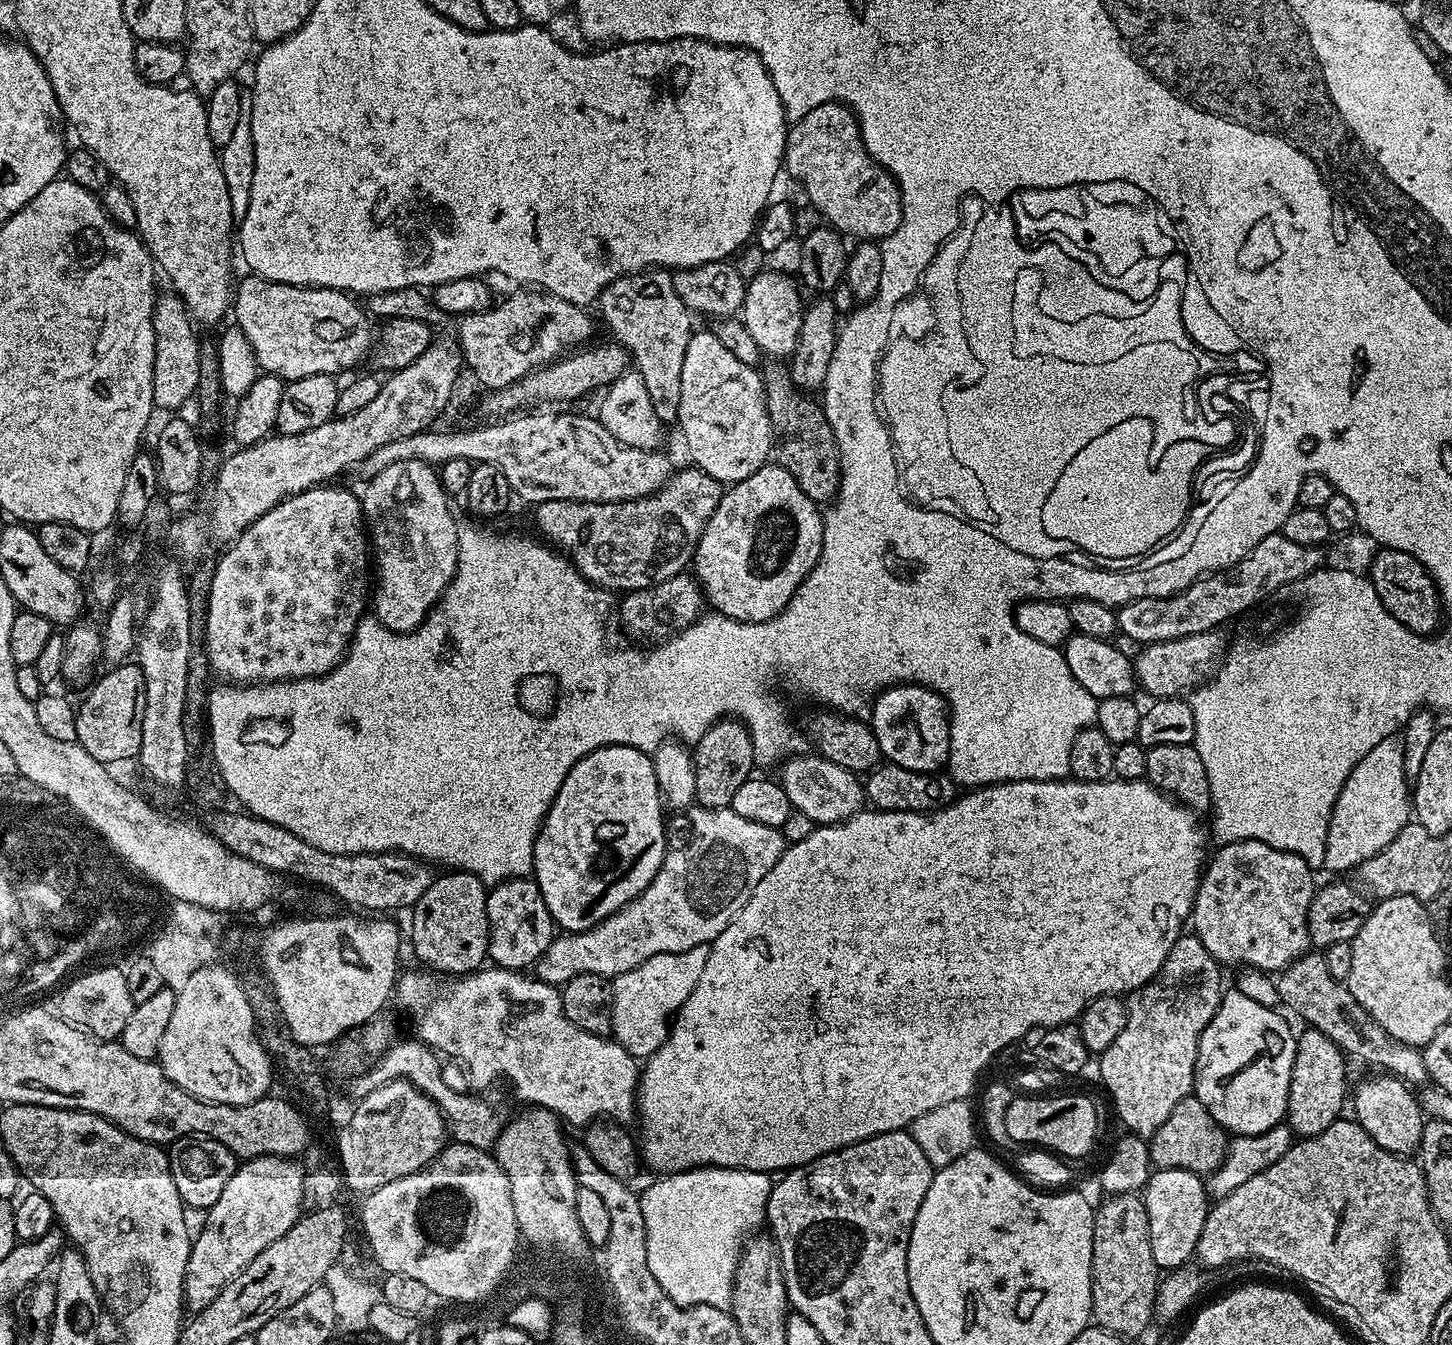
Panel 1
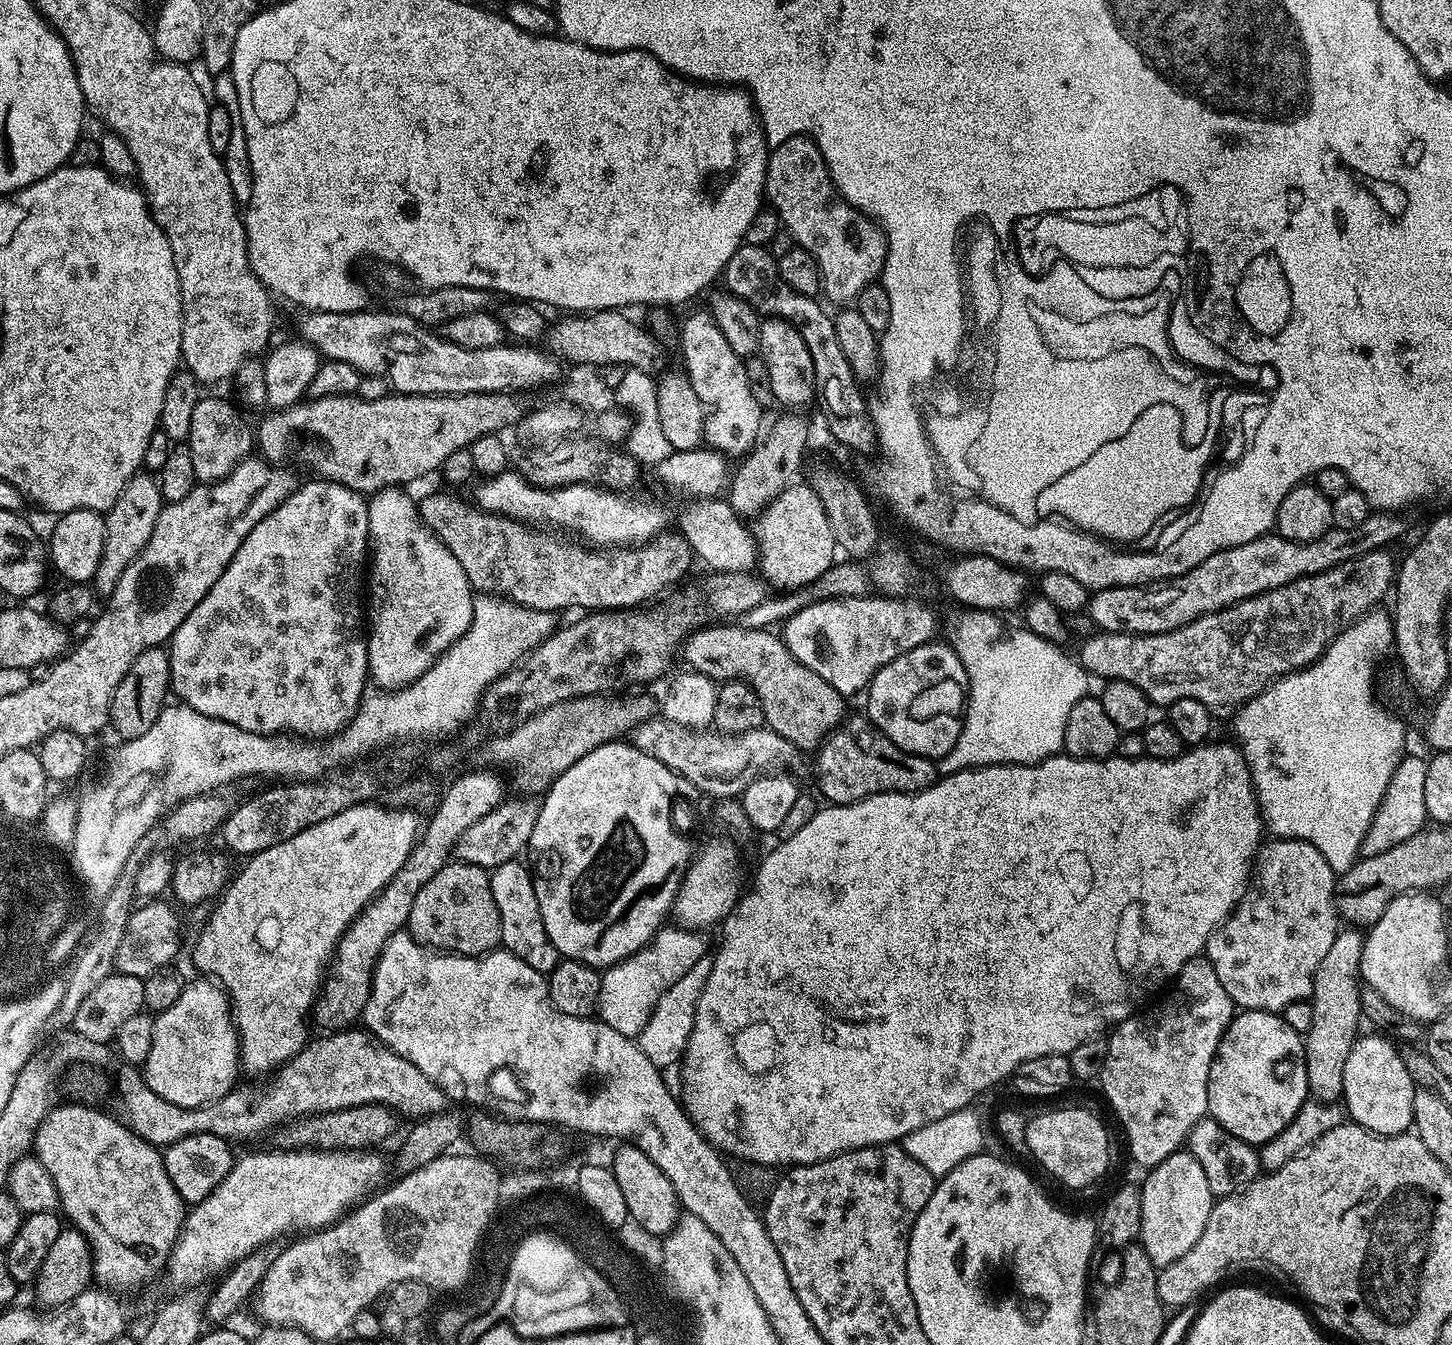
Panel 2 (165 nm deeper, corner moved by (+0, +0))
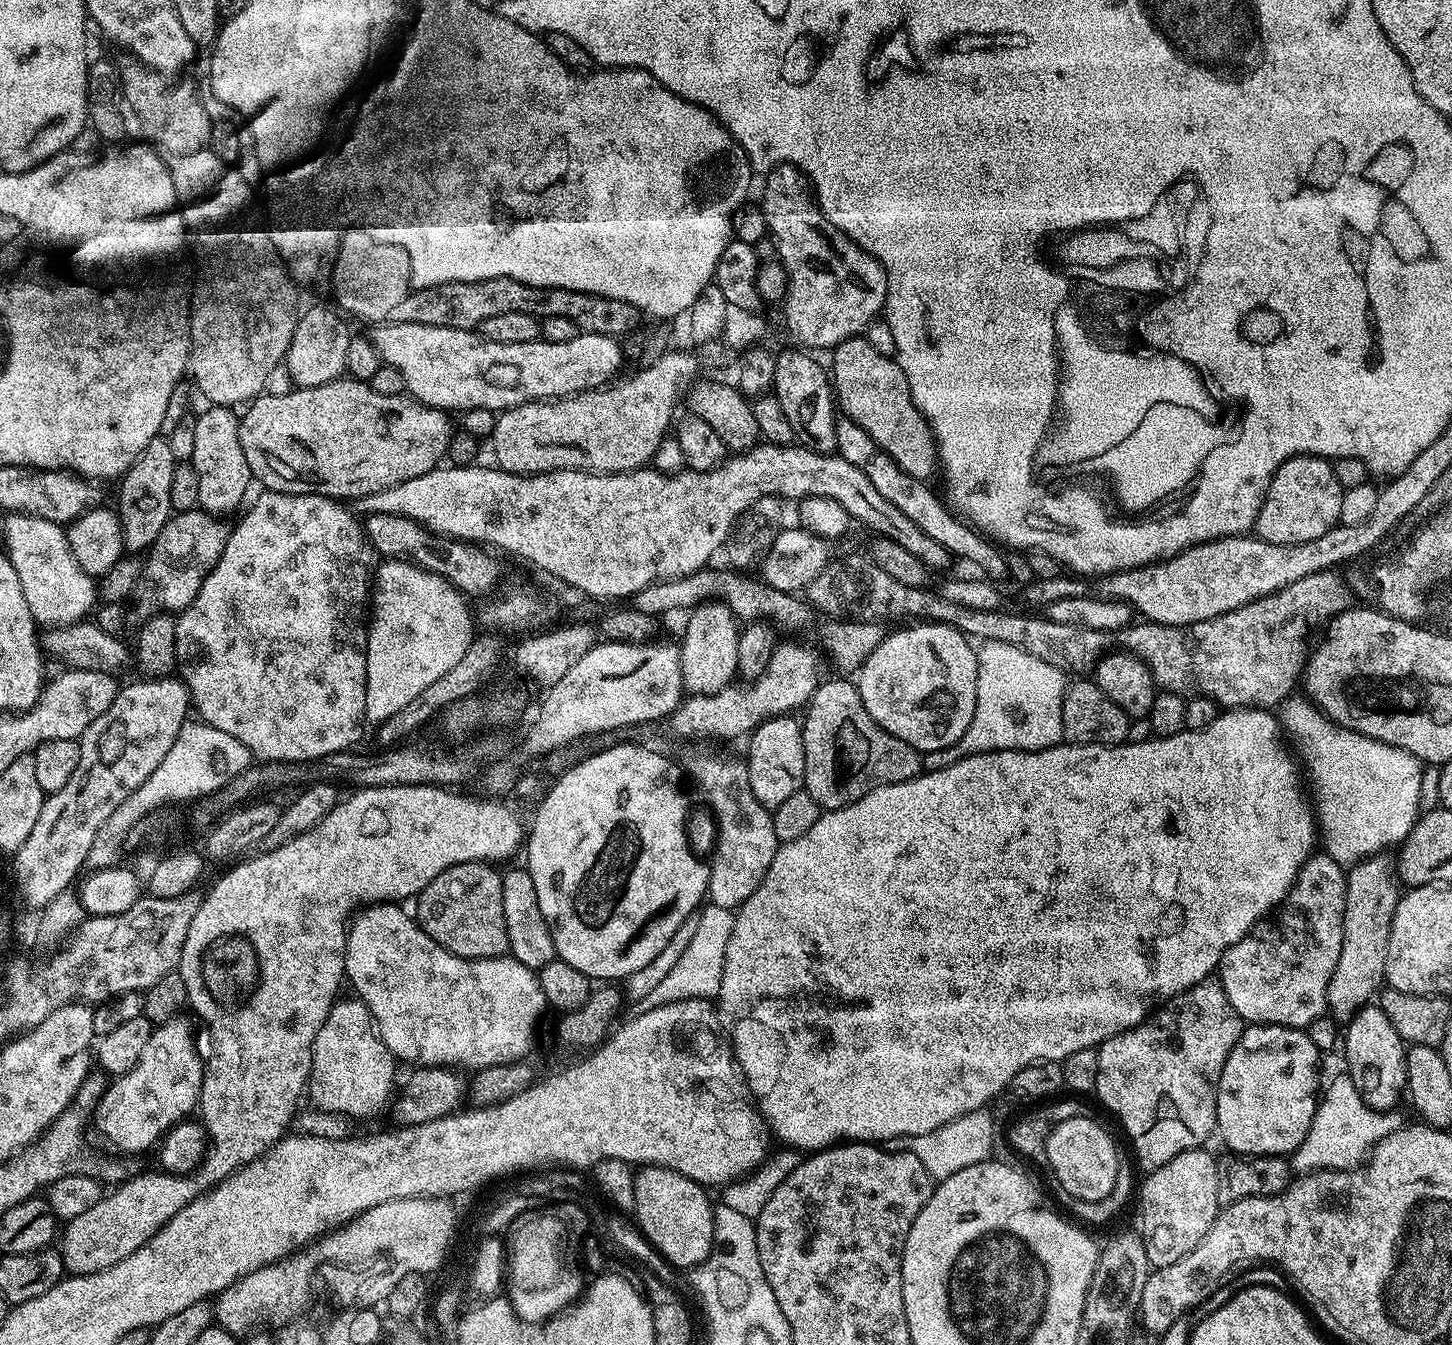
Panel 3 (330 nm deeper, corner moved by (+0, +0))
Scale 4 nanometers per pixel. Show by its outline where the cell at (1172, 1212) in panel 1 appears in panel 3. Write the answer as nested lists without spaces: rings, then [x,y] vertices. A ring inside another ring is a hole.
[[[1204,1146],[1191,1148],[1178,1154],[1178,1158],[1170,1158],[1170,1162],[1166,1162],[1166,1166],[1158,1166],[1158,1170],[1147,1173],[1143,1177],[1144,1185],[1141,1188],[1139,1185],[1140,1228],[1138,1227],[1138,1232],[1144,1241],[1146,1258],[1152,1268],[1170,1266],[1170,1262],[1178,1262],[1178,1258],[1190,1254],[1190,1250],[1194,1250],[1194,1246],[1198,1246],[1198,1242],[1202,1242],[1202,1238],[1206,1238],[1206,1230],[1210,1230],[1216,1213],[1221,1209],[1218,1202],[1218,1186],[1220,1185],[1218,1160],[1215,1160],[1207,1152],[1208,1150]]]

